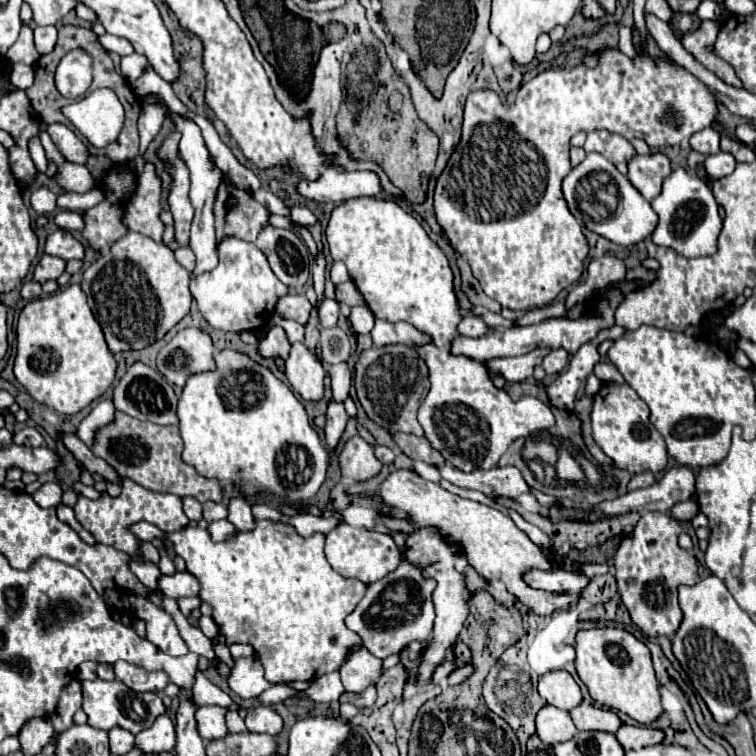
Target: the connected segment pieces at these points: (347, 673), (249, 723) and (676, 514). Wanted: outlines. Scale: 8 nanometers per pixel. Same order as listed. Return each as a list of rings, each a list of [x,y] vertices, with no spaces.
[[[366,647],[354,651],[340,669],[340,679],[348,693],[362,693],[372,683],[372,679],[378,679],[380,675],[382,659],[374,657]]]
[[[256,705],[248,709],[246,717],[246,727],[252,733],[268,733],[268,735],[278,735],[282,731],[282,717],[268,705]]]
[[[690,499],[690,501],[684,501],[684,503],[674,505],[670,509],[670,513],[672,513],[672,517],[676,521],[692,521],[692,517],[698,515],[698,505],[696,505],[696,501]]]

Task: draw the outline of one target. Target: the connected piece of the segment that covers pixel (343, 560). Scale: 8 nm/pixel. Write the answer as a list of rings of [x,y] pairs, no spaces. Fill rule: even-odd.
[[[340,523],[326,535],[326,559],[332,565],[332,569],[338,571],[340,575],[360,579],[362,583],[370,585],[398,567],[400,553],[392,537],[372,533],[368,529],[354,529],[348,523]]]

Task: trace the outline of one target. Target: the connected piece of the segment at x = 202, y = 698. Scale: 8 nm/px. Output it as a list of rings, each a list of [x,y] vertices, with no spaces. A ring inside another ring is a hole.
[[[202,673],[196,675],[196,683],[192,687],[192,697],[194,697],[194,705],[198,705],[198,707],[202,707],[202,705],[228,707],[234,703],[228,693],[224,693],[220,687],[210,683]]]

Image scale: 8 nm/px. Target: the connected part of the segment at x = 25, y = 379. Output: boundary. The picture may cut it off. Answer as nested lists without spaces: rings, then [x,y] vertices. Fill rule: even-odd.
[[[70,285],[50,297],[30,301],[18,317],[18,355],[14,375],[32,399],[72,415],[98,399],[114,381],[116,359],[94,319],[80,285]]]

